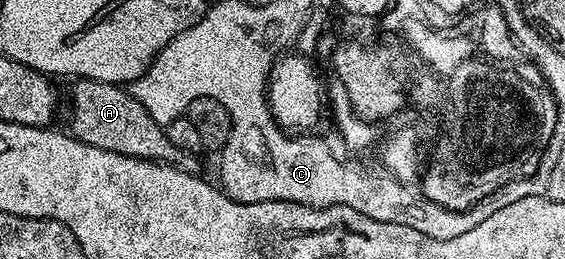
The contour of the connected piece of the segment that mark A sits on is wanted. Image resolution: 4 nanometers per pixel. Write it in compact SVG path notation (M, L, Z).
M82 78L71 83L72 103L68 106L67 133L94 148L125 154L131 158L146 158L153 162L179 166L188 174L199 171L199 157L185 154L170 144L165 127L145 115L142 104L123 85L114 82L95 82Z

